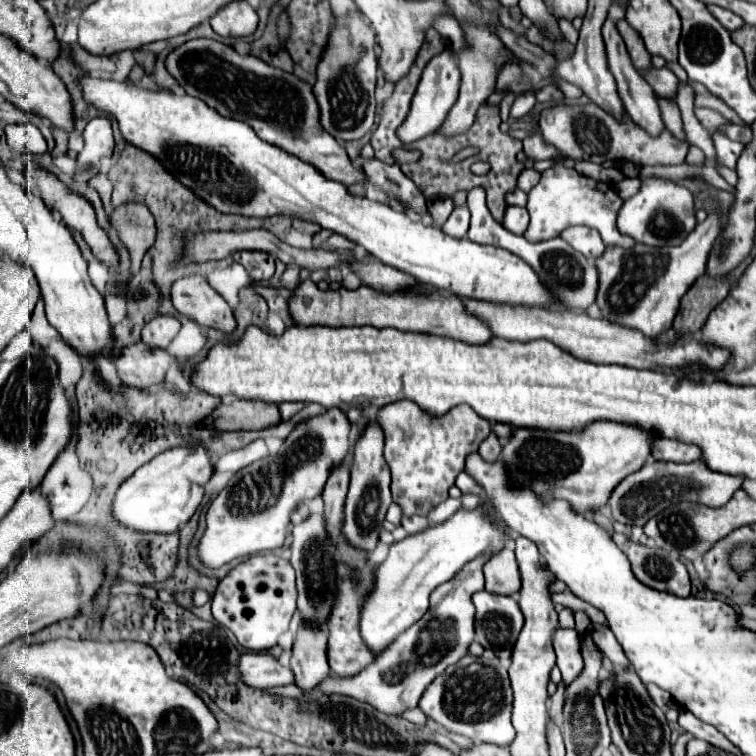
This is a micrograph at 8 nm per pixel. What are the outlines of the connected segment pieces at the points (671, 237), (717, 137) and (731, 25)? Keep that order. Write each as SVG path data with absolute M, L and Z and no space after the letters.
M663 178L643 180L639 194L623 202L617 216L617 228L623 234L629 234L635 242L647 246L677 246L687 238L687 234L695 228L695 224L697 220L691 192L685 186Z
M715 132L715 134L713 134L713 144L715 144L715 150L717 150L717 162L719 162L721 166L735 168L737 158L739 158L739 154L743 152L743 144L729 140L729 138L723 136L721 132Z
M709 6L709 12L729 30L729 32L733 32L733 30L737 30L737 28L741 28L741 24L743 24L743 20L741 18L737 18L733 12L729 12L729 10L725 10L725 8L719 8L719 6Z

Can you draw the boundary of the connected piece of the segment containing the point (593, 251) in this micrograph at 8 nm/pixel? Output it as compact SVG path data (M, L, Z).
M571 226L565 232L561 232L561 238L565 242L569 242L577 252L587 256L587 260L593 260L593 262L605 250L605 244L603 244L599 232L593 228L587 228L587 226Z

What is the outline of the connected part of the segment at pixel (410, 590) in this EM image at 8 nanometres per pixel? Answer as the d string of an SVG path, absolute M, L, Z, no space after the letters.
M489 500L477 510L459 510L443 524L435 524L421 534L407 536L395 542L389 550L389 556L379 564L375 572L375 590L365 600L361 612L361 636L369 648L379 654L381 648L389 646L409 624L415 624L421 614L429 608L429 594L443 582L451 580L453 574L461 570L463 564L479 556L481 552L499 552L505 540L511 540L511 534L493 526L485 514L493 510Z

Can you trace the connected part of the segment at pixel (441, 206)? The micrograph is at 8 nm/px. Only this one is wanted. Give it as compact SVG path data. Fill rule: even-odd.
M437 198L437 200L427 200L427 210L431 218L435 218L437 226L443 226L449 214L453 212L453 200L451 198Z

